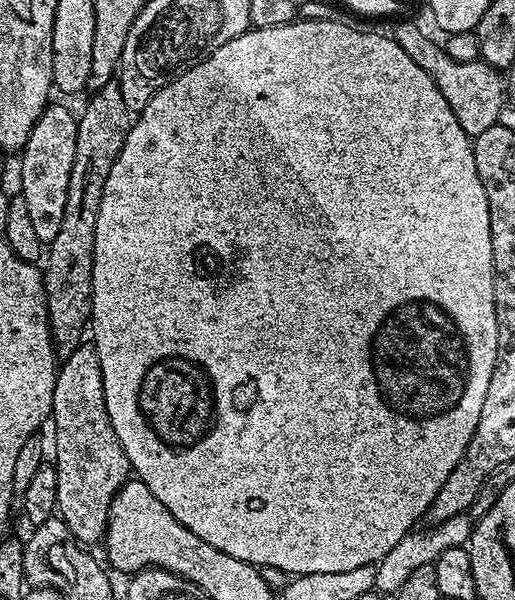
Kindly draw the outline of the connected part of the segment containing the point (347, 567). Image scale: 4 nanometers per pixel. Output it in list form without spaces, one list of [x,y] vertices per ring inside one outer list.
[[[296,19],[296,20],[294,20],[294,21],[290,21],[290,23],[288,23],[288,24],[287,24],[287,25],[282,25],[282,26],[281,26],[281,27],[265,27],[265,28],[264,28],[264,29],[256,29],[256,28],[254,28],[254,27],[252,27],[252,28],[250,28],[250,29],[248,29],[248,30],[247,30],[247,32],[245,32],[245,33],[242,33],[242,34],[241,34],[241,35],[237,35],[237,39],[229,39],[229,43],[225,43],[225,44],[224,44],[224,45],[222,45],[222,46],[221,46],[221,47],[217,47],[217,48],[216,48],[216,49],[215,49],[215,50],[214,50],[214,51],[212,51],[212,52],[211,52],[211,53],[208,53],[208,54],[207,54],[207,58],[205,58],[205,59],[204,59],[204,61],[198,61],[198,63],[197,63],[197,64],[195,64],[195,65],[194,65],[194,67],[193,67],[193,68],[191,68],[191,69],[190,69],[190,70],[189,70],[189,71],[185,71],[185,72],[184,72],[184,73],[183,73],[183,74],[182,74],[182,75],[180,75],[180,76],[179,76],[179,77],[178,77],[178,78],[177,78],[177,79],[173,79],[173,80],[172,80],[172,81],[171,81],[171,82],[170,82],[170,83],[168,83],[168,85],[166,85],[166,86],[165,86],[165,87],[161,87],[161,91],[157,91],[157,95],[153,95],[153,99],[149,99],[149,103],[148,103],[148,104],[147,104],[147,106],[146,106],[146,107],[145,107],[145,108],[144,108],[144,109],[143,109],[143,110],[142,110],[142,111],[140,111],[140,112],[139,112],[139,113],[138,113],[138,115],[137,115],[137,116],[136,116],[136,117],[135,117],[135,118],[134,118],[134,121],[133,121],[133,124],[132,124],[132,126],[131,126],[131,130],[130,130],[130,131],[129,131],[129,135],[128,135],[128,136],[127,136],[127,138],[126,138],[126,139],[125,139],[125,143],[124,143],[124,144],[123,144],[123,146],[122,146],[122,147],[121,147],[121,155],[117,155],[117,159],[116,159],[116,160],[115,160],[115,162],[114,162],[114,163],[113,163],[113,167],[112,167],[112,168],[111,168],[111,170],[110,170],[110,171],[109,171],[109,179],[105,179],[105,191],[104,191],[104,192],[103,192],[103,194],[102,194],[102,195],[101,195],[101,211],[97,211],[97,235],[96,235],[96,236],[95,236],[95,246],[94,246],[94,247],[93,247],[93,287],[92,287],[92,288],[91,288],[91,320],[90,320],[90,322],[89,322],[89,333],[90,333],[90,336],[92,336],[92,335],[93,335],[93,336],[95,336],[95,338],[93,338],[93,344],[94,344],[94,346],[95,346],[95,350],[96,350],[96,351],[97,351],[97,359],[101,359],[101,379],[102,379],[102,380],[103,380],[103,386],[104,386],[104,387],[105,387],[105,411],[109,411],[109,423],[113,423],[113,431],[117,431],[117,439],[121,439],[121,447],[122,447],[122,448],[123,448],[123,450],[124,450],[124,451],[125,451],[125,455],[126,455],[126,456],[127,456],[127,458],[128,458],[128,459],[129,459],[129,463],[130,463],[130,464],[131,464],[131,468],[132,468],[132,470],[134,470],[134,472],[135,472],[135,473],[136,473],[136,474],[137,474],[137,477],[138,477],[138,480],[141,480],[141,481],[143,481],[143,482],[144,482],[144,483],[145,483],[145,487],[149,487],[149,491],[153,491],[153,495],[157,495],[157,499],[161,499],[161,503],[165,503],[165,507],[169,507],[169,511],[170,511],[170,512],[171,512],[171,514],[172,514],[172,515],[173,515],[173,516],[175,516],[175,518],[176,518],[176,519],[177,519],[177,520],[178,520],[178,521],[179,521],[179,522],[181,522],[181,524],[182,524],[182,525],[184,525],[184,526],[185,526],[185,527],[189,527],[189,531],[193,531],[193,535],[201,535],[201,539],[205,539],[205,543],[209,543],[209,547],[217,547],[217,551],[225,551],[225,555],[233,555],[233,559],[241,559],[241,560],[242,560],[242,561],[244,561],[244,562],[245,562],[245,563],[249,563],[249,564],[250,564],[250,565],[254,565],[254,566],[256,566],[256,567],[264,567],[264,566],[263,566],[263,565],[268,565],[268,567],[269,567],[269,568],[271,568],[271,569],[280,569],[280,571],[281,571],[281,572],[283,572],[283,573],[287,573],[287,574],[286,574],[286,575],[298,575],[298,574],[300,574],[300,573],[320,573],[320,572],[321,572],[321,571],[353,571],[353,567],[365,567],[365,566],[366,566],[366,565],[375,565],[375,564],[376,564],[376,563],[378,563],[378,561],[379,561],[379,560],[380,560],[380,559],[381,559],[381,558],[382,558],[382,557],[384,557],[384,555],[385,555],[385,554],[386,554],[386,553],[388,553],[388,552],[389,552],[389,551],[393,551],[393,547],[397,547],[397,543],[401,543],[401,539],[402,539],[402,538],[403,538],[403,536],[405,536],[405,534],[407,534],[407,533],[410,533],[410,532],[412,532],[412,530],[414,530],[414,529],[415,529],[415,528],[416,528],[416,526],[418,526],[418,525],[415,525],[415,524],[417,524],[417,523],[418,523],[418,521],[419,521],[419,520],[420,520],[420,521],[421,521],[421,522],[422,522],[422,521],[423,521],[423,520],[424,520],[424,517],[425,517],[425,514],[426,514],[426,512],[427,512],[427,508],[429,508],[429,507],[430,507],[430,505],[431,505],[431,504],[432,504],[432,503],[433,503],[433,499],[434,499],[434,498],[435,498],[435,496],[436,496],[436,495],[437,495],[437,491],[441,491],[441,483],[445,483],[445,479],[449,479],[449,471],[453,471],[453,467],[457,467],[457,463],[458,463],[458,462],[459,462],[459,460],[460,460],[460,459],[461,459],[461,455],[465,455],[465,451],[466,451],[466,450],[467,450],[467,448],[468,448],[468,447],[469,447],[469,439],[473,439],[473,431],[477,431],[477,423],[478,423],[478,422],[479,422],[479,420],[480,420],[480,419],[481,419],[481,406],[483,406],[483,404],[484,404],[484,403],[485,403],[485,395],[486,395],[486,394],[487,394],[487,393],[488,393],[488,392],[489,392],[489,379],[493,379],[493,367],[494,367],[494,366],[495,366],[495,364],[496,364],[496,363],[497,363],[497,351],[498,351],[498,350],[499,350],[499,348],[498,348],[498,347],[497,347],[497,339],[498,339],[498,338],[499,338],[499,336],[498,336],[498,335],[497,335],[497,311],[496,311],[496,310],[495,310],[495,300],[494,300],[494,299],[493,299],[493,287],[494,287],[494,286],[495,286],[495,268],[494,268],[494,267],[493,267],[493,239],[492,239],[492,238],[491,238],[491,232],[490,232],[490,231],[489,231],[489,199],[485,199],[485,187],[481,187],[481,179],[480,179],[480,178],[479,178],[479,176],[478,176],[478,175],[477,175],[477,163],[476,163],[476,162],[475,162],[475,156],[474,156],[474,155],[473,155],[473,141],[472,141],[472,138],[470,138],[470,137],[468,137],[468,135],[467,135],[467,134],[466,134],[466,133],[465,133],[465,131],[463,131],[463,130],[462,130],[462,129],[461,129],[461,124],[460,124],[460,123],[457,123],[457,118],[456,118],[456,116],[455,116],[455,115],[453,115],[453,111],[451,111],[451,110],[450,110],[450,107],[449,107],[449,105],[448,105],[448,104],[447,104],[447,103],[446,103],[446,101],[445,101],[445,97],[444,97],[444,96],[443,96],[443,95],[441,95],[441,91],[439,91],[439,90],[438,90],[438,87],[437,87],[437,83],[435,83],[435,82],[434,82],[434,81],[433,81],[433,79],[432,79],[432,78],[431,78],[431,77],[430,77],[430,75],[429,75],[429,74],[426,74],[426,73],[425,73],[425,71],[423,71],[423,70],[422,70],[422,69],[421,69],[421,67],[419,67],[419,66],[417,66],[417,64],[416,64],[416,63],[413,63],[413,61],[412,61],[412,60],[411,60],[411,59],[409,59],[409,56],[408,56],[408,55],[407,55],[407,54],[406,54],[406,53],[405,53],[405,51],[403,51],[403,50],[402,50],[402,49],[401,49],[401,47],[400,47],[400,46],[399,46],[399,45],[398,45],[398,43],[396,43],[396,41],[395,41],[395,40],[394,40],[394,38],[393,38],[393,37],[392,37],[392,36],[391,36],[391,35],[388,35],[388,34],[387,34],[387,33],[386,33],[386,32],[385,32],[385,34],[383,34],[383,33],[366,33],[366,31],[365,31],[365,30],[363,30],[363,29],[355,29],[355,28],[356,28],[356,26],[355,26],[355,25],[354,25],[354,24],[350,24],[350,25],[346,25],[346,24],[345,24],[345,23],[343,23],[343,22],[331,22],[331,21],[313,21],[313,20],[304,20],[304,19]]]

